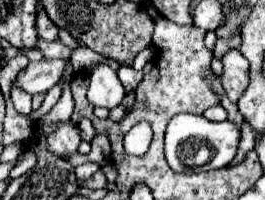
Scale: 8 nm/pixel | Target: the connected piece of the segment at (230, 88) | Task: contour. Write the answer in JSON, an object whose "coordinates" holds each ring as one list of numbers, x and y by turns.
{"coordinates":[[229,50,221,58,221,62,223,62,223,74,221,74,223,88,229,96,229,100,237,102,249,84,249,80,247,80,247,58,243,58,239,50]]}

